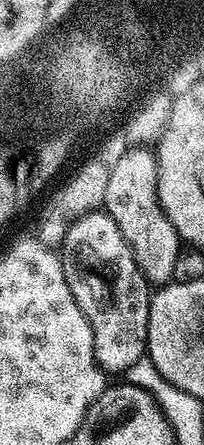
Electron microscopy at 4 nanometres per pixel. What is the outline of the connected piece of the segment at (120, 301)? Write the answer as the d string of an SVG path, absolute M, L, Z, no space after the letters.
M107 211L87 213L77 217L67 226L68 234L64 237L64 249L62 257L69 270L77 269L84 282L81 283L78 297L82 302L82 308L88 314L88 322L94 335L96 347L96 361L99 362L105 374L127 374L134 363L138 363L140 357L145 356L148 348L147 321L150 315L149 298L150 282L144 278L143 271L132 258L132 247L126 243L122 231L118 231L118 223Z

